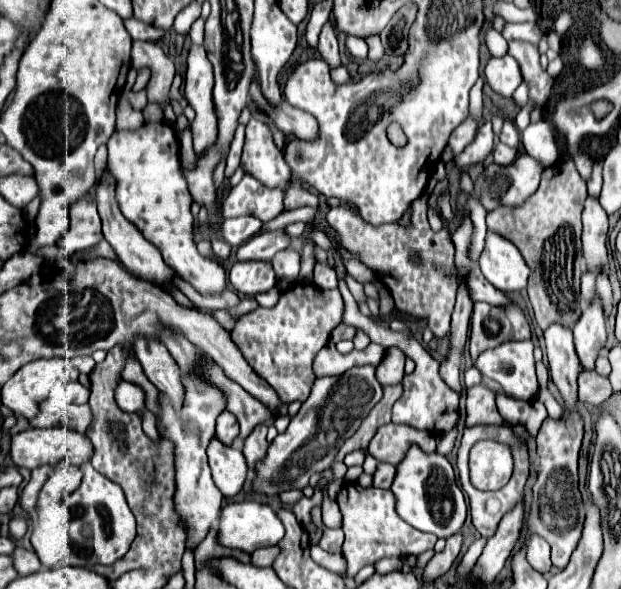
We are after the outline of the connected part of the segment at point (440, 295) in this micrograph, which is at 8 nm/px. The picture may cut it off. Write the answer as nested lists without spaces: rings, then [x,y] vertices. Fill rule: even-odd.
[[[426,196],[412,204],[410,224],[402,226],[382,224],[372,226],[348,206],[330,208],[326,214],[328,226],[338,234],[344,250],[350,250],[362,264],[376,272],[376,276],[392,292],[396,310],[416,320],[428,320],[434,336],[444,340],[450,332],[450,316],[456,300],[456,276],[454,276],[454,244],[446,228],[434,232],[426,220]]]

